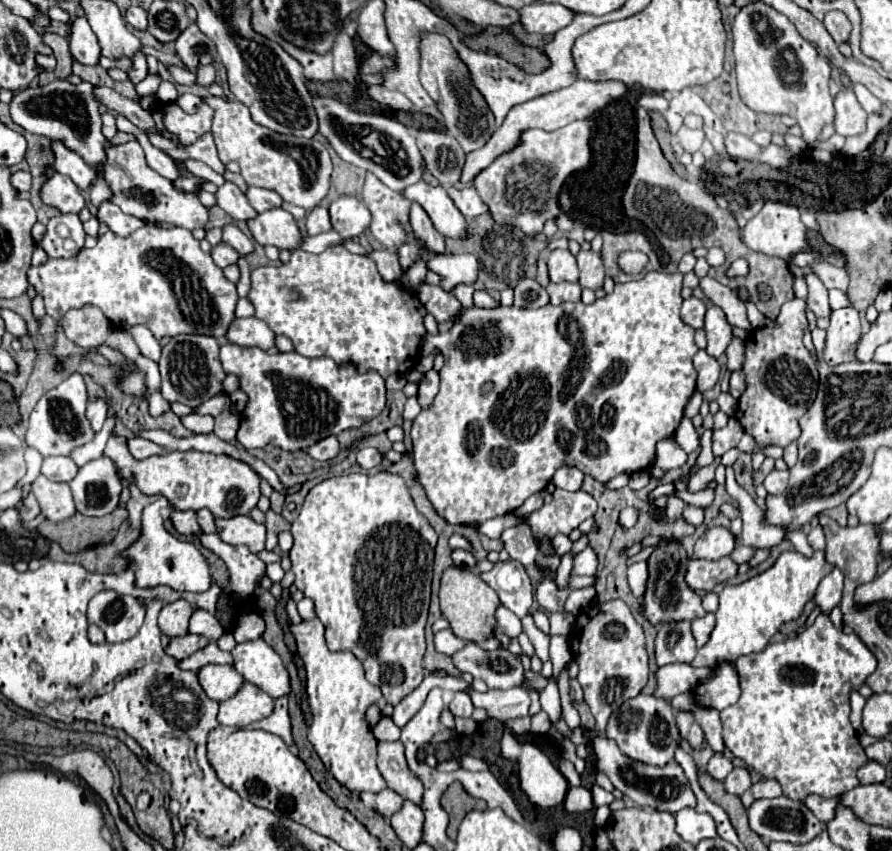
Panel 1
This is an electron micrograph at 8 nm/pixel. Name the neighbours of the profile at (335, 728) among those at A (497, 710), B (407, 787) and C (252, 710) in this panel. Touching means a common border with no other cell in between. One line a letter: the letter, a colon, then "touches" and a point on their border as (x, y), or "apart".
A: apart
B: touches (377, 766)
C: apart

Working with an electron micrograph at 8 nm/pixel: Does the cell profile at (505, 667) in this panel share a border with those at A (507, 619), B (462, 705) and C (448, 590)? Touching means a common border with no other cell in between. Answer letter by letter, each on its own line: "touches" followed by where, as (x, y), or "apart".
A: touches (523, 663)
B: apart
C: touches (474, 642)

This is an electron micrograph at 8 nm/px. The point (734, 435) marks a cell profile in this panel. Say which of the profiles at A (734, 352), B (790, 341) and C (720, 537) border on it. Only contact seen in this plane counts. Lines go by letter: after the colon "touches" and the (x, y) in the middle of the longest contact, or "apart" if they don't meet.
A: apart
B: touches (740, 424)
C: apart

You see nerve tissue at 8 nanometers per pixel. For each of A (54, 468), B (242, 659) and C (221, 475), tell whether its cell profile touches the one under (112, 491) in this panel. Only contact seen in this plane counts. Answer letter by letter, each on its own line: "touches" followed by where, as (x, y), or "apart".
A: touches (74, 476)
B: apart
C: touches (113, 464)

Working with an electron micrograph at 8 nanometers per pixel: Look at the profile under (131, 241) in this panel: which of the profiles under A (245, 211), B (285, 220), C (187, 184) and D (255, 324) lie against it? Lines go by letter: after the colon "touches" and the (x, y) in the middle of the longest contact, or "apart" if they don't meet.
A: apart
B: apart
C: apart
D: touches (227, 328)

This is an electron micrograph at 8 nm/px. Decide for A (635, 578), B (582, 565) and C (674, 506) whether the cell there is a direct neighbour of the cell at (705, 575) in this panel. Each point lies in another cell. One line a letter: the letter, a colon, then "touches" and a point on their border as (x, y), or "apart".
A: apart
B: apart
C: apart

